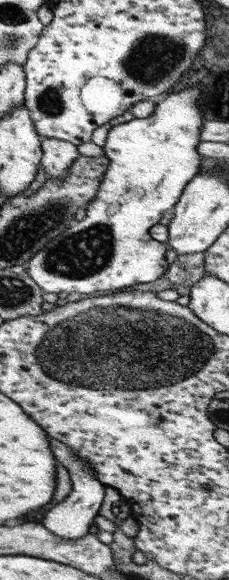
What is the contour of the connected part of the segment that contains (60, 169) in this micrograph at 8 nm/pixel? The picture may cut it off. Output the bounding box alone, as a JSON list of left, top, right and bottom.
[39,137,78,179]

